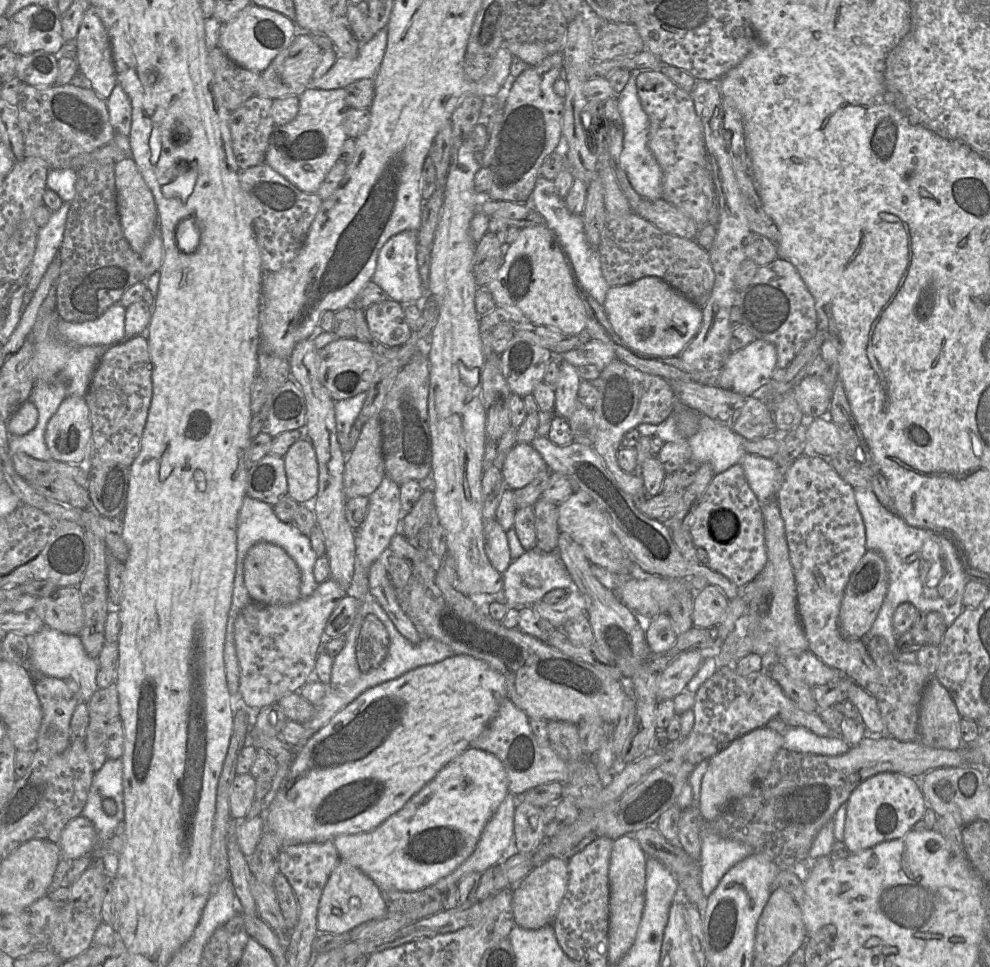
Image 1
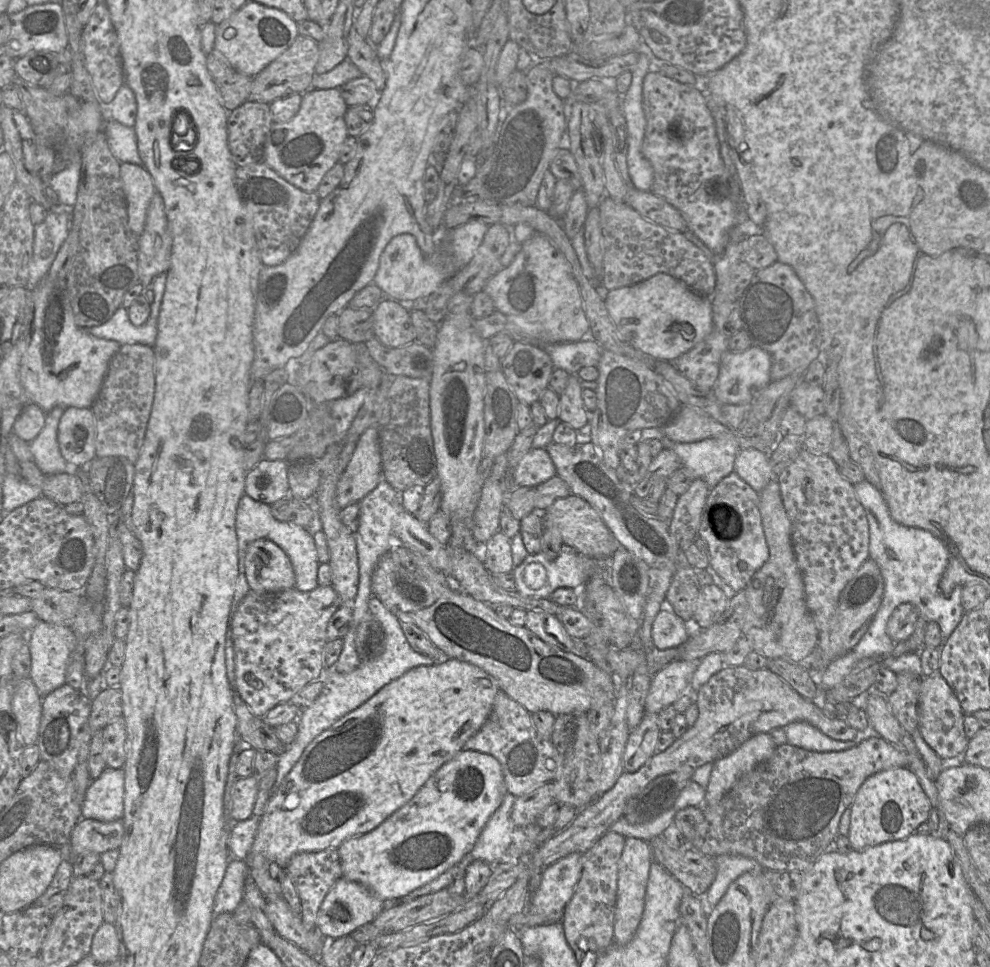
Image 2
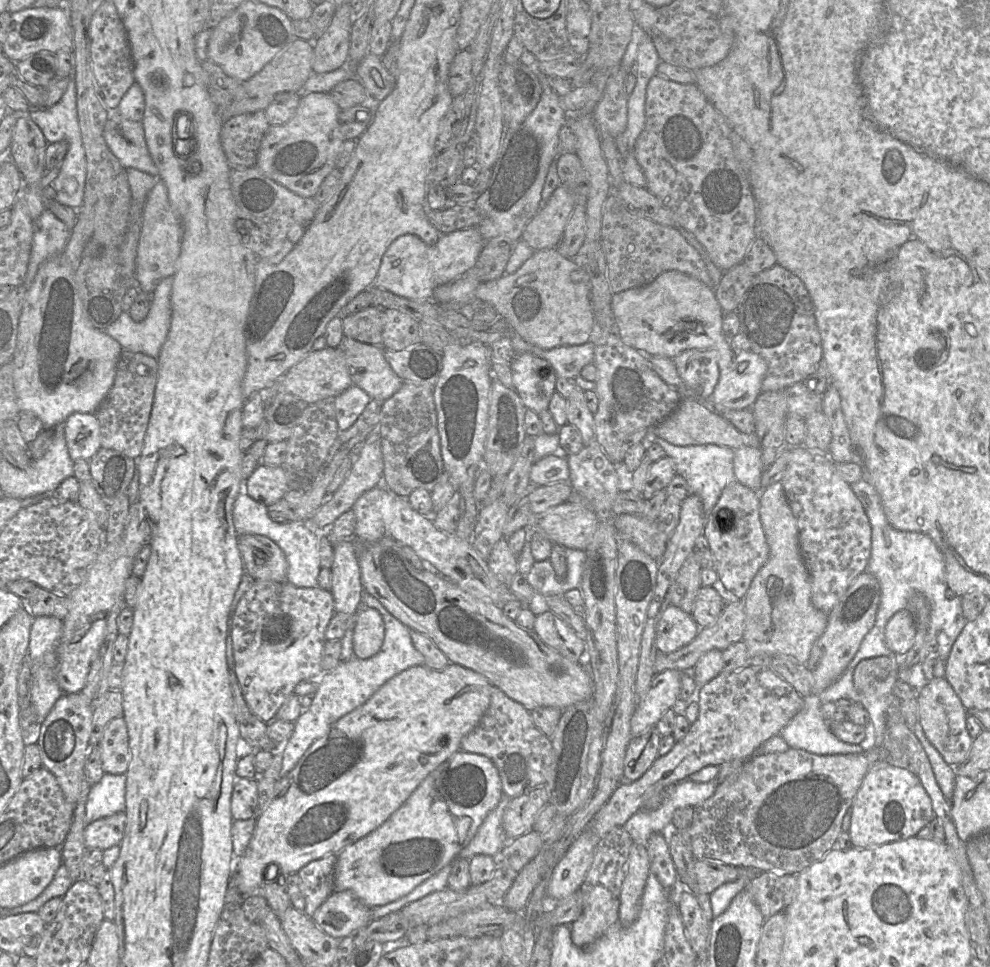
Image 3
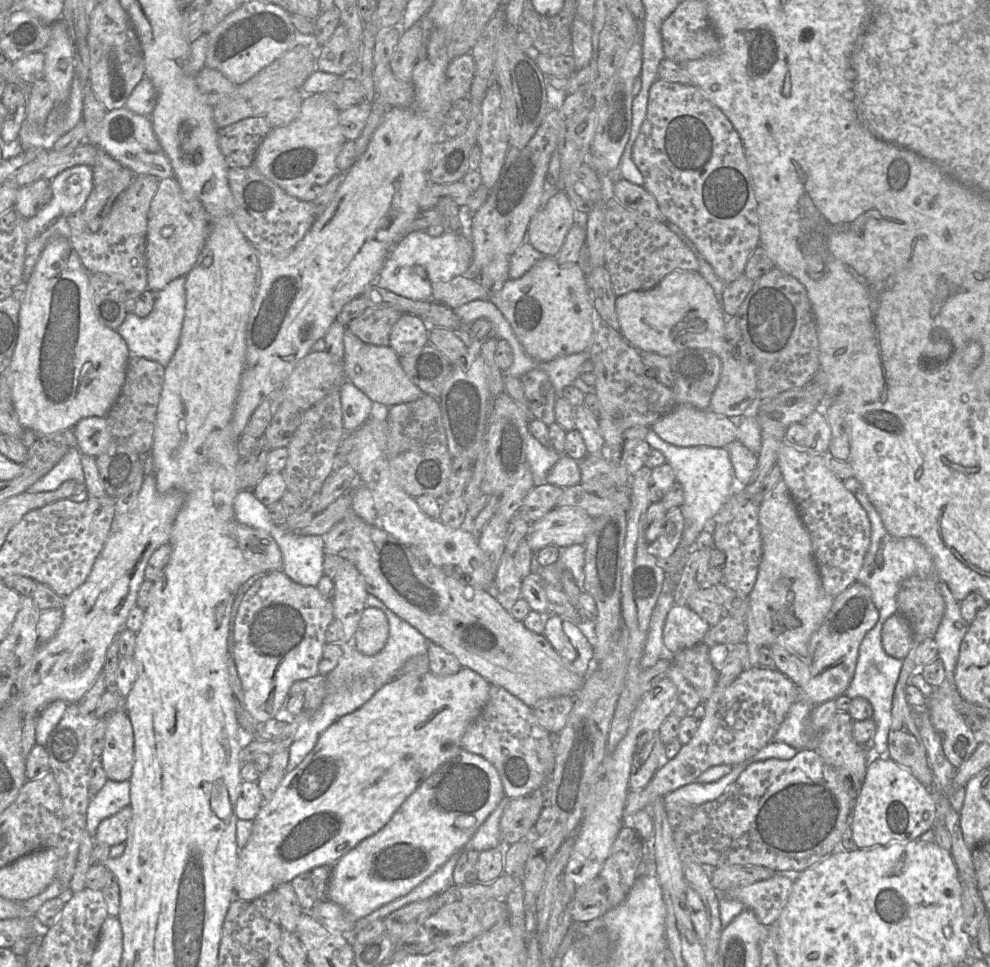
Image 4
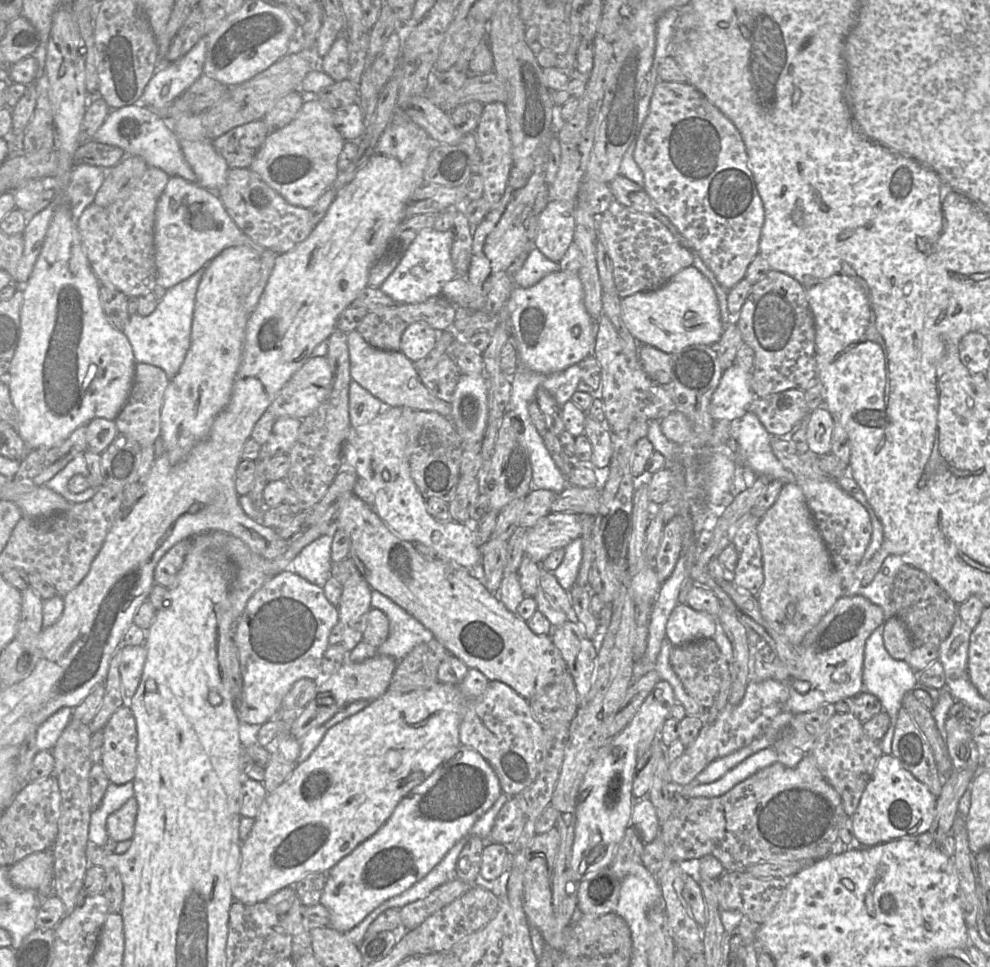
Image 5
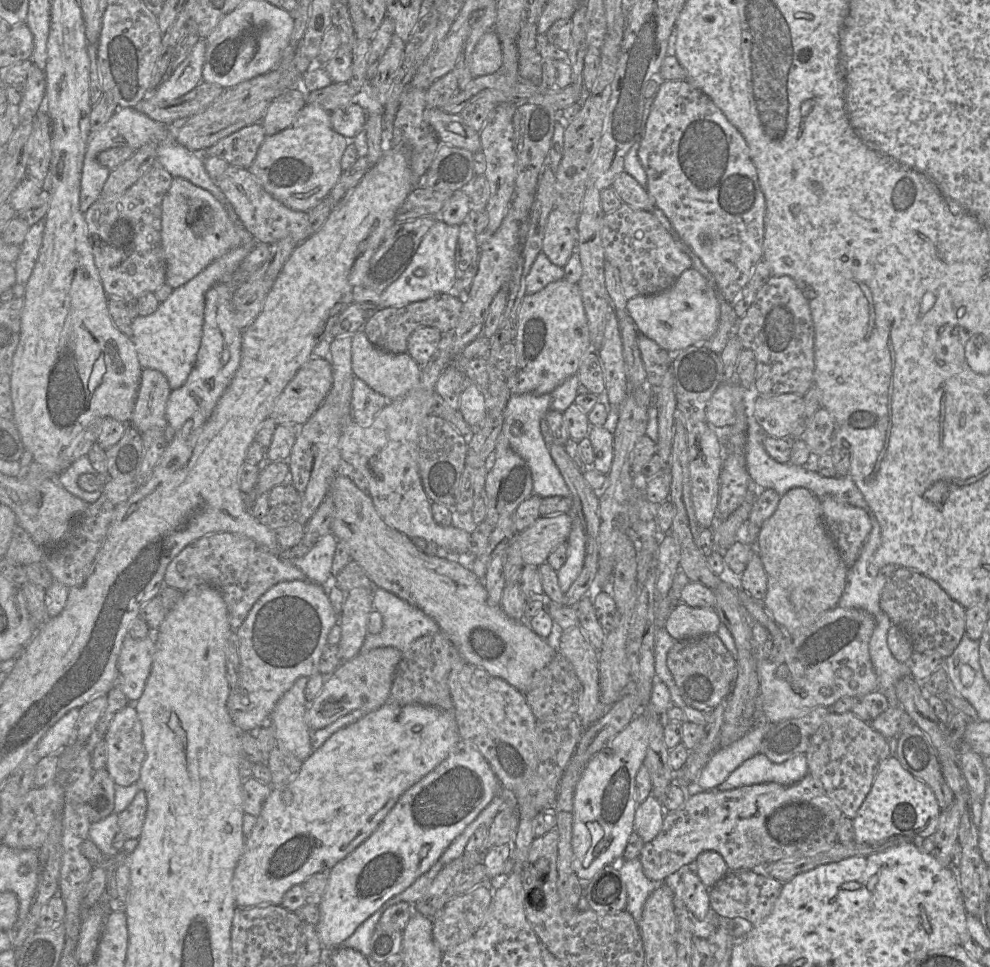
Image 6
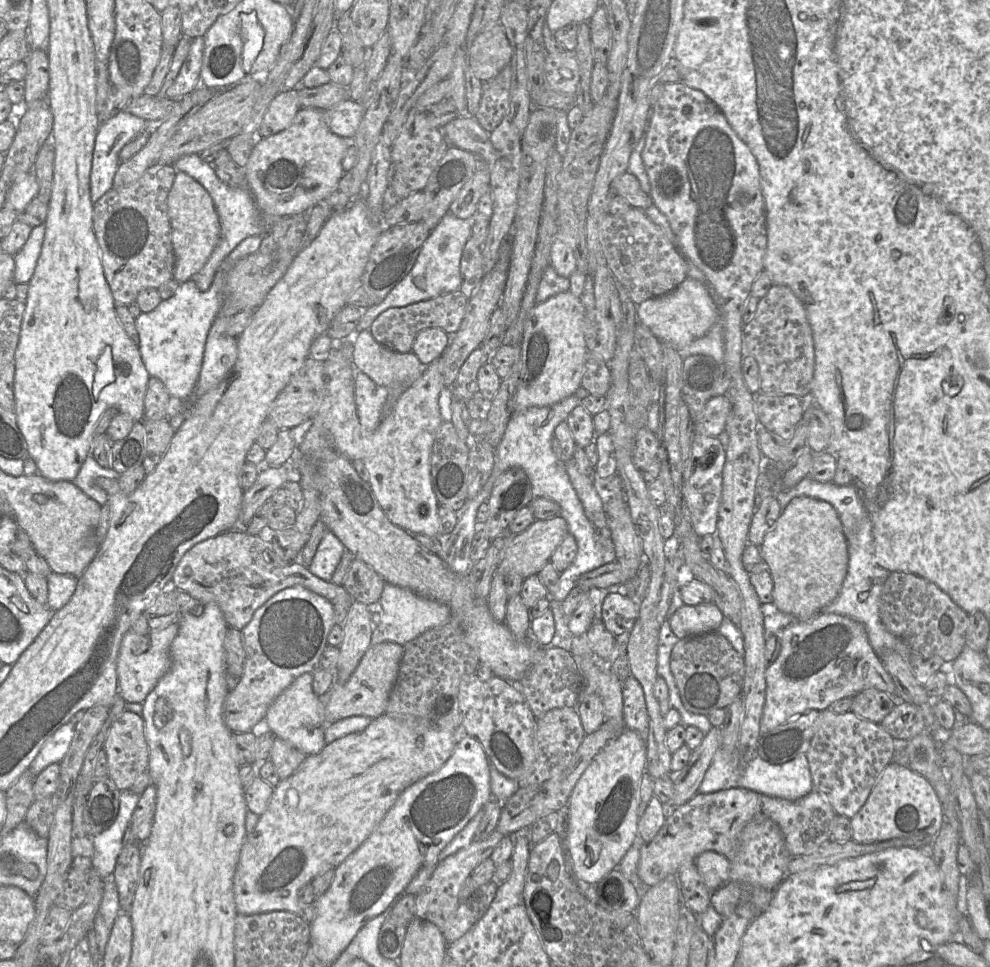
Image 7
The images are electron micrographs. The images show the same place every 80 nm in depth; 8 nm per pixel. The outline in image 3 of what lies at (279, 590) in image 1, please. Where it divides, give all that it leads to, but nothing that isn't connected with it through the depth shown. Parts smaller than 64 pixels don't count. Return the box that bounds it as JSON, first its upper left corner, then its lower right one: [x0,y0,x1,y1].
[238,535,288,581]

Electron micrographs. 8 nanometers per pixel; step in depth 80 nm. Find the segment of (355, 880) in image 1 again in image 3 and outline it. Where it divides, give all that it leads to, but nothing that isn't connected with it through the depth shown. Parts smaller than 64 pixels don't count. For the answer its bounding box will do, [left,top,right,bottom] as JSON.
[311,890,372,939]

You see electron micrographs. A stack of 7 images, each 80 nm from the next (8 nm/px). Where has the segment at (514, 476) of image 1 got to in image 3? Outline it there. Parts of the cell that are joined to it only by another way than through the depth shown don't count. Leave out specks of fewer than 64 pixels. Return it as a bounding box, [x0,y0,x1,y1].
[530,454,570,486]

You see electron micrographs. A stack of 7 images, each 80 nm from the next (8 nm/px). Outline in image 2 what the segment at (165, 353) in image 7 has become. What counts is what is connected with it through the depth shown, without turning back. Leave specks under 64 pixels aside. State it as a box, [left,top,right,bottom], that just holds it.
[84,274,166,348]

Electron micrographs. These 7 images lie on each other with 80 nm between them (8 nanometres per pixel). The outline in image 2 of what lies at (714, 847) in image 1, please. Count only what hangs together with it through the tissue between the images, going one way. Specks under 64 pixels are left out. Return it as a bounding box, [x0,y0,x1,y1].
[705,855,764,907]

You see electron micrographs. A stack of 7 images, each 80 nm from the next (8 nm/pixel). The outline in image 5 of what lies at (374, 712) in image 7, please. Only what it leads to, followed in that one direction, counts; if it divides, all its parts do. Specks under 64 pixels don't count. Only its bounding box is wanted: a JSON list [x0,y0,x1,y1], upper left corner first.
[289,655,398,740]

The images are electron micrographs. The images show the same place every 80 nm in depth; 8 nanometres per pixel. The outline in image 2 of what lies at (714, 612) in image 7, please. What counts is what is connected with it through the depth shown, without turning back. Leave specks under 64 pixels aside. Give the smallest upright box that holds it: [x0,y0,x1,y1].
[653,607,692,650]

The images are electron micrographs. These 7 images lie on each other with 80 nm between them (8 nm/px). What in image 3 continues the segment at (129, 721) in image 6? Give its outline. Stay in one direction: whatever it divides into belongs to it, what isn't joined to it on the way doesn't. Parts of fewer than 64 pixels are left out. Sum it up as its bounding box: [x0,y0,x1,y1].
[100,717,131,774]

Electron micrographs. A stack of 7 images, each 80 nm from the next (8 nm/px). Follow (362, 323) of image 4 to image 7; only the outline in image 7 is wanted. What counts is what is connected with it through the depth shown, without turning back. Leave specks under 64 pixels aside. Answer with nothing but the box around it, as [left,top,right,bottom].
[369,290,468,353]

